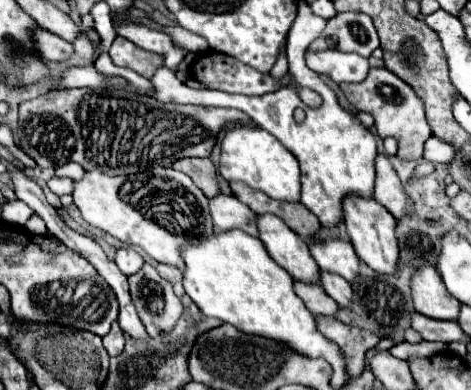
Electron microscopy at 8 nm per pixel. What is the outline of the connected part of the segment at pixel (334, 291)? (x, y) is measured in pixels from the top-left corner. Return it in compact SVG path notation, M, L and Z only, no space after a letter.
M321 270L321 272L319 272L319 284L323 286L323 290L325 290L339 306L349 306L349 300L351 300L351 296L353 296L353 290L351 290L349 282L345 282L345 278Z

